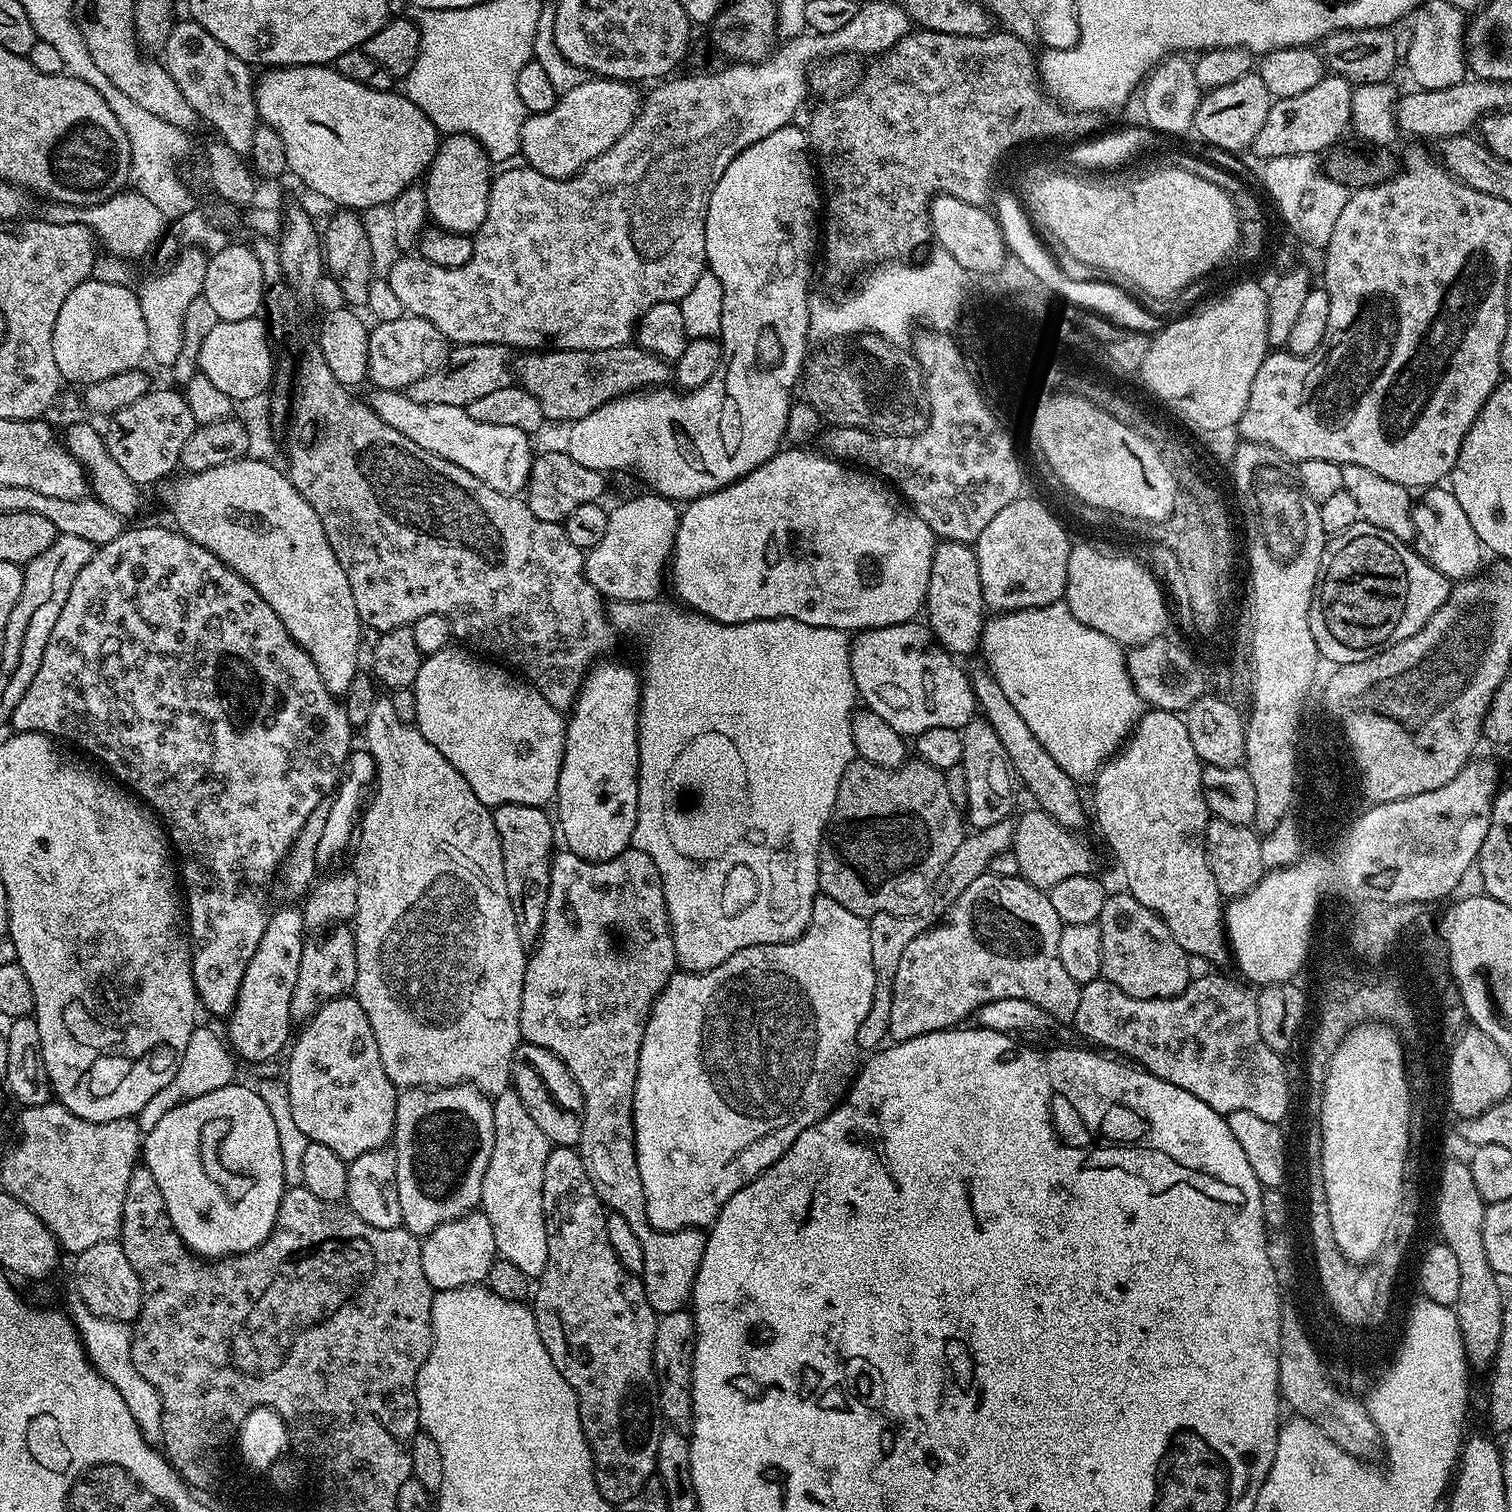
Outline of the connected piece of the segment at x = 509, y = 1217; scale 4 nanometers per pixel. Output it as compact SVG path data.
M515 1090L503 1092L492 1100L494 1110L494 1154L490 1154L490 1166L486 1166L486 1178L482 1178L482 1198L480 1208L490 1218L490 1227L494 1229L494 1242L497 1253L509 1260L529 1278L539 1278L548 1261L546 1246L546 1226L542 1210L542 1186L546 1174L546 1158L552 1153L552 1141L542 1134L542 1126L530 1118L530 1110L518 1098Z

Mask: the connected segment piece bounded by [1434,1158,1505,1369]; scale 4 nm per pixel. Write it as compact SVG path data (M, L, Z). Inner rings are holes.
M1456 1158L1444 1176L1443 1191L1436 1195L1436 1224L1440 1227L1439 1239L1446 1246L1450 1246L1450 1254L1454 1254L1458 1262L1458 1276L1461 1283L1458 1286L1458 1298L1454 1311L1460 1323L1460 1336L1464 1339L1464 1355L1473 1369L1484 1368L1496 1359L1499 1342L1503 1332L1503 1312L1505 1297L1500 1294L1501 1281L1495 1270L1490 1266L1490 1258L1486 1258L1486 1246L1482 1244L1482 1218L1486 1202L1478 1194L1478 1186L1474 1186L1474 1174L1471 1167L1463 1159Z

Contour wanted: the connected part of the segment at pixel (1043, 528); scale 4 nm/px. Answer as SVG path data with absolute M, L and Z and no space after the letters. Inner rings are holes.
M1015 500L1006 506L1006 510L998 510L977 538L974 547L978 574L982 578L982 594L985 605L993 613L1044 608L1064 600L1066 566L1073 541L1068 540L1069 529L1051 510L1036 500Z

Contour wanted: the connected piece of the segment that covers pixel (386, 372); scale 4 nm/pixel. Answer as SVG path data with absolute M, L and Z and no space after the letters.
M406 314L393 321L378 322L369 331L369 381L374 382L376 388L405 391L414 382L444 365L451 349L451 341L428 319Z

